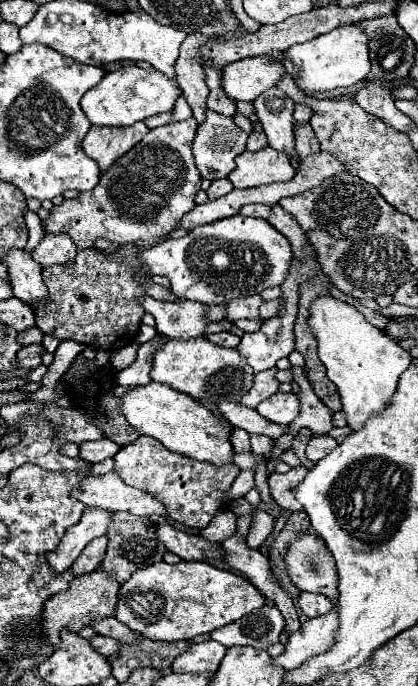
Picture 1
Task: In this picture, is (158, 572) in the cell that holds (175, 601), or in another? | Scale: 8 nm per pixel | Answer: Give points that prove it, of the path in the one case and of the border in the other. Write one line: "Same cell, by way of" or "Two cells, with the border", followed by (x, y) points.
Same cell, by way of (168, 584)

